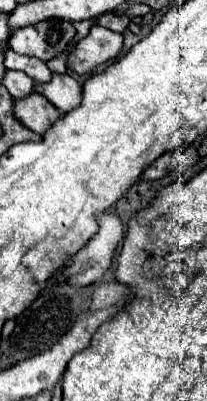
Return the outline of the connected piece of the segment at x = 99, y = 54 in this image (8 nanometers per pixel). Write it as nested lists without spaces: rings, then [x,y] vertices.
[[[94,24],[90,28],[90,34],[70,50],[66,58],[68,70],[76,74],[94,72],[100,64],[114,60],[120,54],[122,40],[122,34]]]

